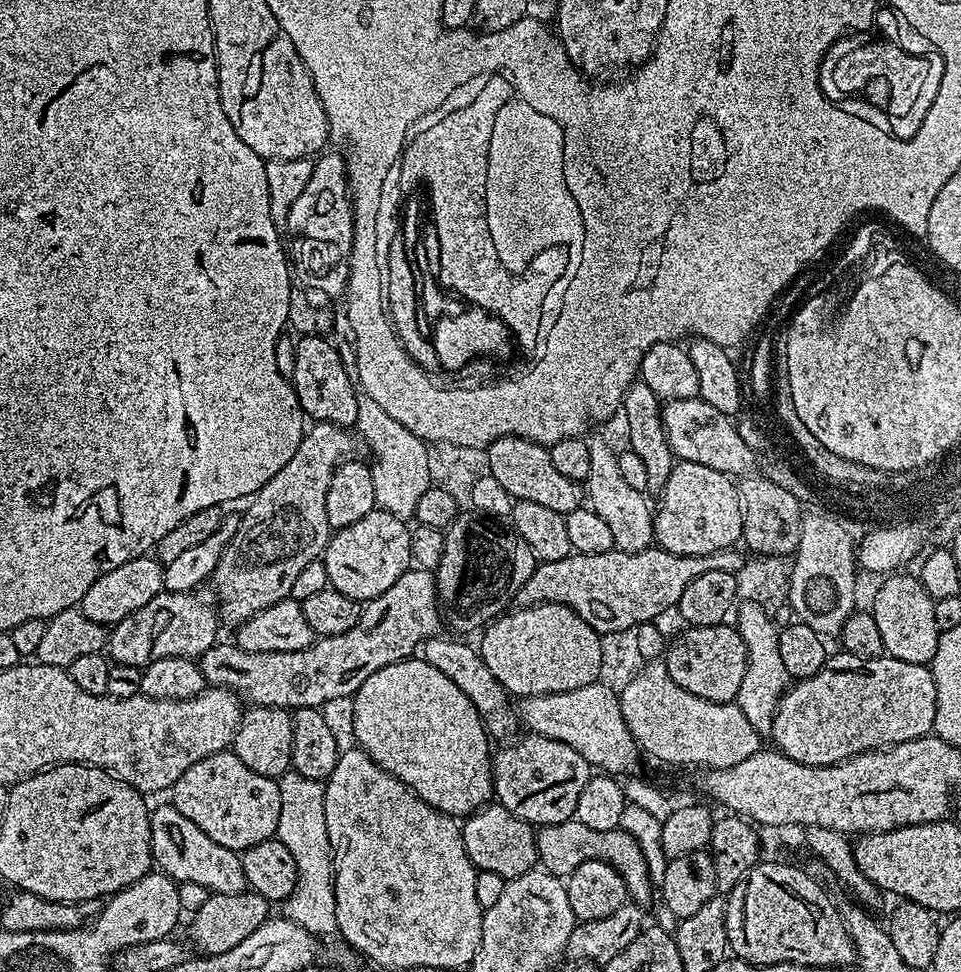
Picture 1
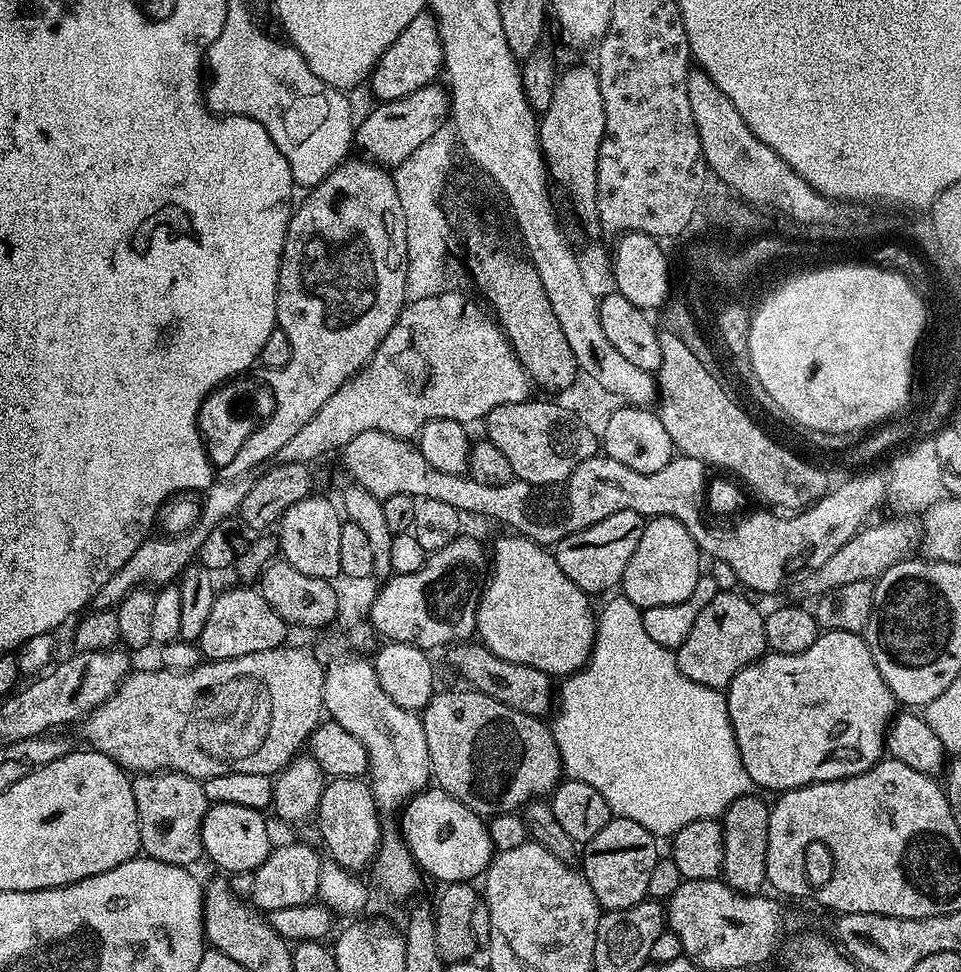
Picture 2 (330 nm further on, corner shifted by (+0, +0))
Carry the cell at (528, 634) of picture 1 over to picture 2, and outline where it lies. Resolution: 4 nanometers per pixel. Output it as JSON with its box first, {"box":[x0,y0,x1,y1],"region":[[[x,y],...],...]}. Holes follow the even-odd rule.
{"box":[476,534,597,678],"region":[[[504,534],[490,544],[490,575],[480,597],[476,615],[476,632],[479,639],[498,658],[534,666],[553,678],[567,678],[588,663],[596,637],[597,613],[592,612],[589,593],[583,592],[558,566],[555,555],[545,545],[535,544],[519,534]]]}

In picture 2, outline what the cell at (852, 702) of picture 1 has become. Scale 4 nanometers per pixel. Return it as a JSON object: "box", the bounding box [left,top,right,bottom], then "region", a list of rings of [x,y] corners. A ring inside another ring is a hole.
{"box":[726,631,898,794],"region":[[[825,631],[814,642],[814,646],[810,646],[810,650],[802,650],[802,654],[782,654],[781,652],[765,654],[755,660],[753,664],[744,667],[728,683],[726,695],[730,726],[734,730],[734,738],[738,742],[738,754],[742,754],[742,766],[746,766],[746,774],[750,774],[752,783],[757,789],[769,788],[772,794],[789,792],[807,784],[845,780],[870,770],[885,755],[888,730],[898,712],[898,701],[893,696],[890,686],[886,686],[882,674],[878,674],[878,666],[874,666],[874,658],[870,654],[868,644],[864,641],[863,635],[855,632]]]}

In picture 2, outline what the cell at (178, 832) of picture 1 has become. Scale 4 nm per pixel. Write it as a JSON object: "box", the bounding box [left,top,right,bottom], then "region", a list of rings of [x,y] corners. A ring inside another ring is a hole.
{"box":[132,772,210,866],"region":[[[142,772],[132,780],[134,802],[138,806],[138,830],[143,855],[154,860],[192,866],[196,859],[204,856],[202,846],[202,820],[207,814],[210,801],[204,793],[204,785],[181,772]]]}

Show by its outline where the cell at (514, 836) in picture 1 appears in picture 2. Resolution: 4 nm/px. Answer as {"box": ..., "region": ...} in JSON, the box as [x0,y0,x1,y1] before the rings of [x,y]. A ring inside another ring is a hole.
{"box":[398,786,494,885],"region":[[[429,786],[412,797],[398,819],[398,831],[417,867],[425,877],[441,880],[441,885],[475,881],[483,877],[492,864],[494,849],[485,817],[458,802],[449,792],[443,792],[439,786]]]}

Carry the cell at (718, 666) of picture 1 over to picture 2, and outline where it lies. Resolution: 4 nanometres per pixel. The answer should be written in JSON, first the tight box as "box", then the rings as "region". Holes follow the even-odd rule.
{"box":[674,591,768,690],"region":[[[719,591],[717,596],[698,614],[686,642],[674,652],[680,672],[702,686],[721,690],[748,664],[765,655],[768,643],[764,629],[763,611],[759,612],[747,595],[739,596],[739,591]]]}

